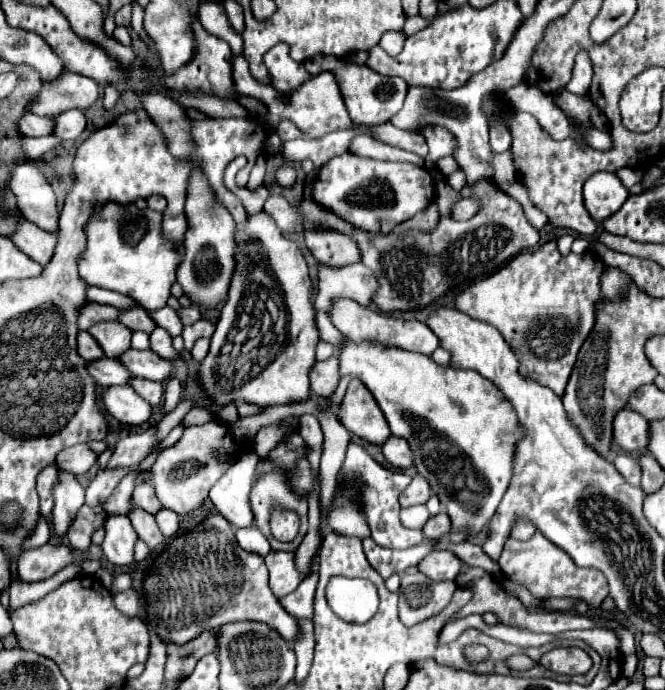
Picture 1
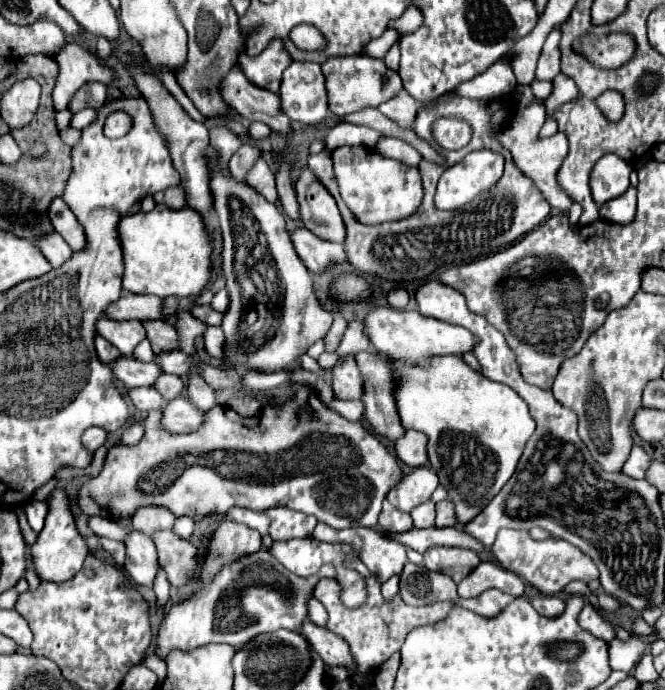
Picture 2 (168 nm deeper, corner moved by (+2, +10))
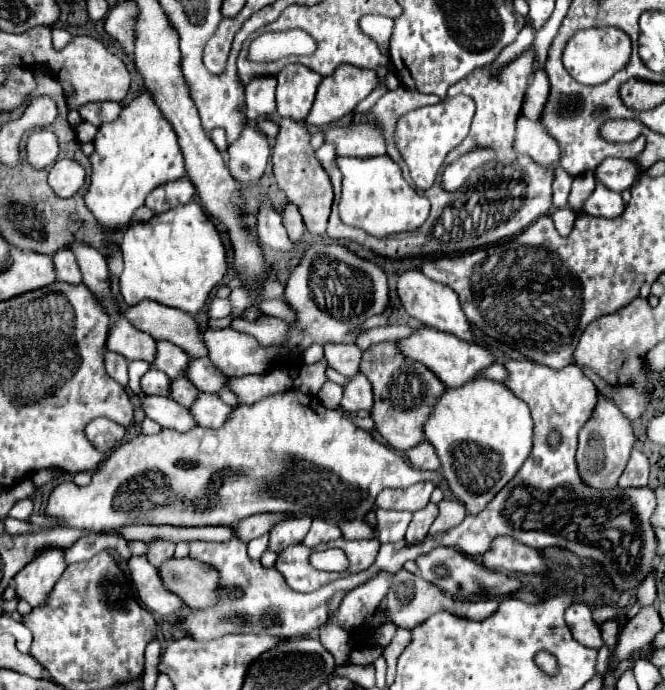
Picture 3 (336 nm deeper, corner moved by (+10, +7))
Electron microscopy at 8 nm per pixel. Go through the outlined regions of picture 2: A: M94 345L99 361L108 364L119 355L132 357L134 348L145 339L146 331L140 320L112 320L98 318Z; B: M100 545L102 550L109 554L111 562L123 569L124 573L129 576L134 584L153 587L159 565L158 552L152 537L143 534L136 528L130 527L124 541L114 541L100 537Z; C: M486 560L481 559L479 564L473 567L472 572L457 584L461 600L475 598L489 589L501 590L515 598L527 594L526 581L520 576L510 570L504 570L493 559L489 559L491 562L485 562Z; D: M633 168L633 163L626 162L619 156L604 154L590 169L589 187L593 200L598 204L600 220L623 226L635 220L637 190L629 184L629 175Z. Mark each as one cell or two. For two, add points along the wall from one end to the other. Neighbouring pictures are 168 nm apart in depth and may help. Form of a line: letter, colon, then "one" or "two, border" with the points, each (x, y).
A: two, border (96, 334), (102, 335), (120, 354)
B: two, border (124, 541), (125, 558), (121, 567)
C: one
D: two, border (630, 186), (618, 196), (613, 197), (599, 207)

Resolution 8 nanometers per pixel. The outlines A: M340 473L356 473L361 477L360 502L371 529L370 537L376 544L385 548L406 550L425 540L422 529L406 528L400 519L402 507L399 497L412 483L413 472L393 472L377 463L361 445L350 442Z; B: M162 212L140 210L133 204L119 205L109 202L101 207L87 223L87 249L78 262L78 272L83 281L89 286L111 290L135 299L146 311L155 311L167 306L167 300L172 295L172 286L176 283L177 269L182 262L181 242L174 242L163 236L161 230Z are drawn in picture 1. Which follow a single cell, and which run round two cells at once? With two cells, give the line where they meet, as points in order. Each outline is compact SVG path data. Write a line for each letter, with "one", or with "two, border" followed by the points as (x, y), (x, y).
A: one
B: one

